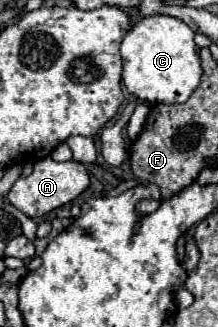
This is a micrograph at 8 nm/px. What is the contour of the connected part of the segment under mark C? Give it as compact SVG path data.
M145 16L141 18L123 38L121 42L121 58L123 58L123 84L125 88L137 96L139 100L149 100L151 104L173 104L187 102L201 78L199 66L199 48L193 40L195 32L179 18L171 16Z

